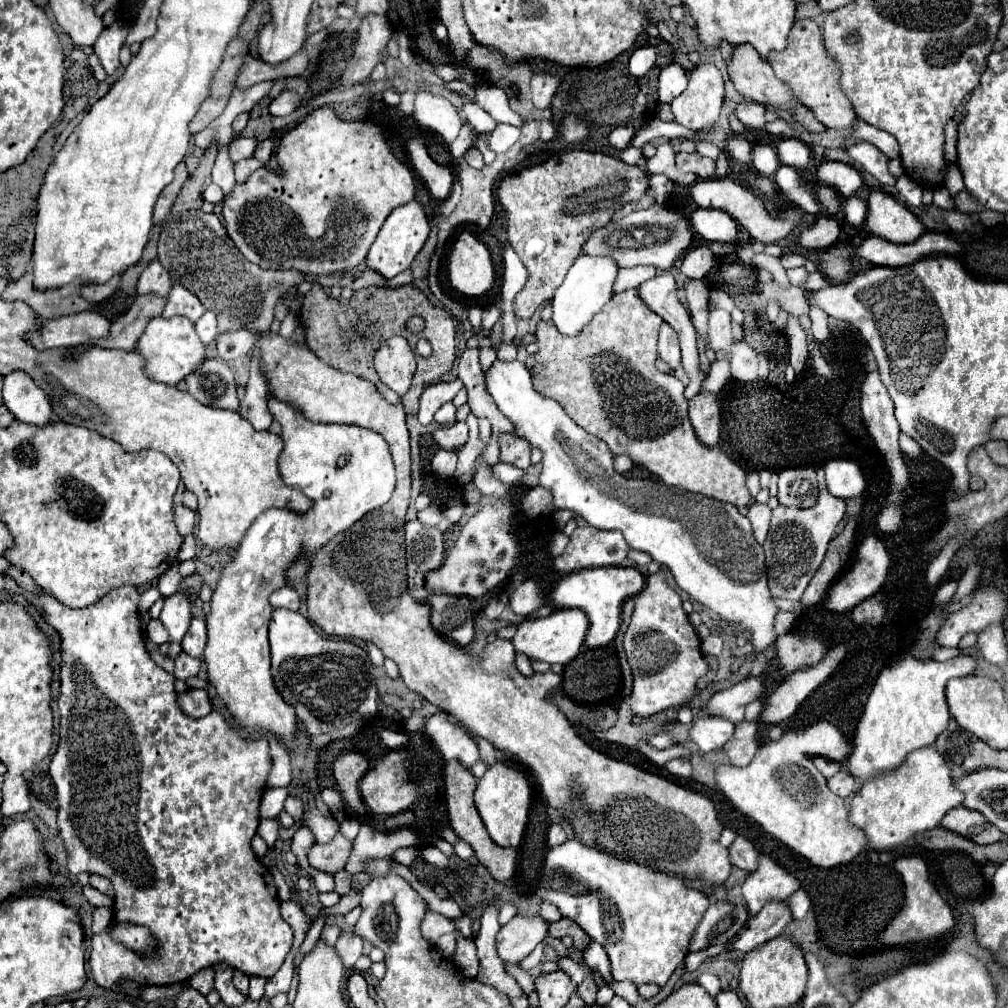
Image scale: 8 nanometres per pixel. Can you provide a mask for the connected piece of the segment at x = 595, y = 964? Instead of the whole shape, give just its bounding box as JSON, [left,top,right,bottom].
[583,940,613,986]

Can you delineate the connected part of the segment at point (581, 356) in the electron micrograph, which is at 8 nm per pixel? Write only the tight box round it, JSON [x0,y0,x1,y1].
[525,290,751,508]

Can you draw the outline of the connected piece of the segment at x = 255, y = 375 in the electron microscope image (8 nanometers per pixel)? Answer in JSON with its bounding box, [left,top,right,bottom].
[239,350,273,430]

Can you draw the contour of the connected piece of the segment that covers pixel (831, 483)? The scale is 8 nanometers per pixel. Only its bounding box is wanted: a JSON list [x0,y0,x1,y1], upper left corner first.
[823,460,865,500]

